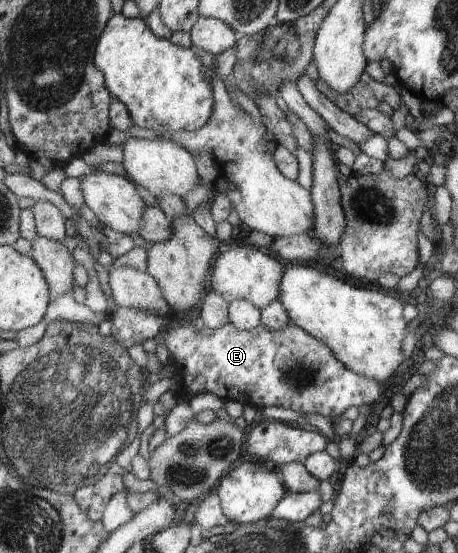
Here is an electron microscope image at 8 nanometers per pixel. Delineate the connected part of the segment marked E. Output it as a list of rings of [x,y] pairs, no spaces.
[[[230,323],[219,327],[218,329],[211,330],[204,326],[201,331],[197,331],[192,325],[188,327],[176,327],[172,329],[169,333],[166,333],[164,337],[166,347],[168,347],[171,356],[167,364],[172,366],[174,369],[174,377],[178,381],[178,387],[176,391],[172,391],[174,396],[177,398],[185,398],[191,395],[191,397],[196,396],[199,393],[211,393],[216,397],[220,397],[222,400],[236,400],[243,403],[245,406],[252,406],[255,408],[263,409],[265,407],[285,407],[286,409],[292,409],[296,413],[319,413],[323,415],[326,419],[335,421],[335,419],[342,417],[342,414],[348,407],[362,407],[362,405],[374,405],[374,401],[380,397],[380,385],[376,380],[371,380],[370,378],[364,377],[356,372],[348,369],[338,357],[334,355],[333,351],[325,343],[322,343],[318,338],[315,338],[312,334],[306,333],[306,330],[289,323],[284,329],[281,330],[269,330],[264,326],[260,325],[257,328],[251,330],[242,330],[235,325]]]

